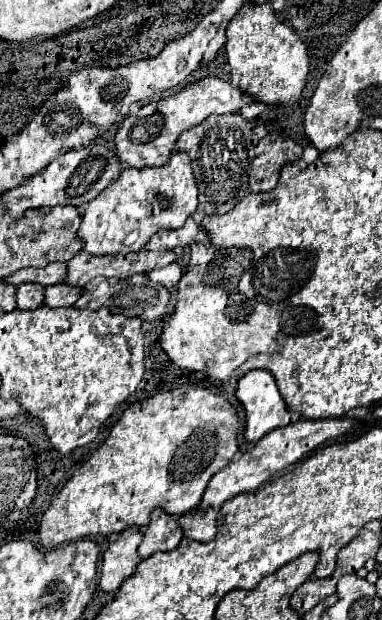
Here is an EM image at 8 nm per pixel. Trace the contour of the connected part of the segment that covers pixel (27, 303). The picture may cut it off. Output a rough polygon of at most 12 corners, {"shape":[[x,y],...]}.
{"shape":[[34,282],[16,286],[20,310],[42,306],[44,288]]}

